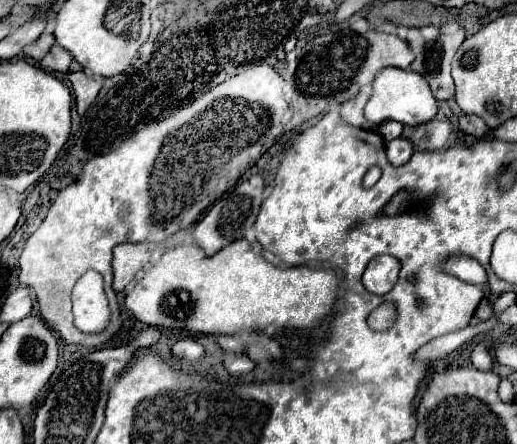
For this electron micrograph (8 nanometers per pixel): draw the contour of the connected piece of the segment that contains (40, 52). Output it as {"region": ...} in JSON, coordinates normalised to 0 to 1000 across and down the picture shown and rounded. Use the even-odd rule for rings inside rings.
{"region":[[[77,79],[74,92],[66,92],[62,101],[54,101],[54,106],[46,110],[46,128],[66,133],[66,137],[77,137],[77,133],[93,119],[93,110],[97,110],[101,101],[104,101],[104,79]]]}

